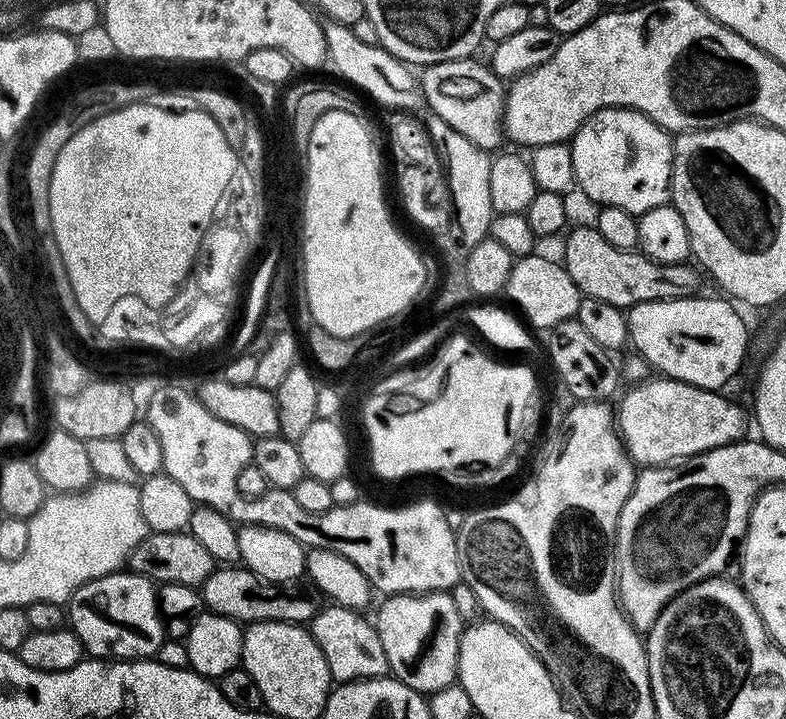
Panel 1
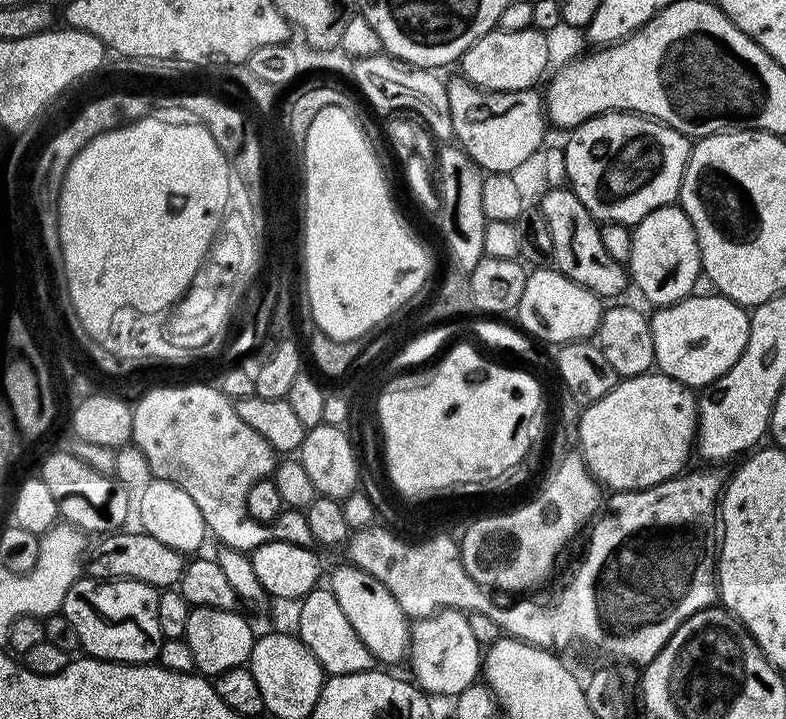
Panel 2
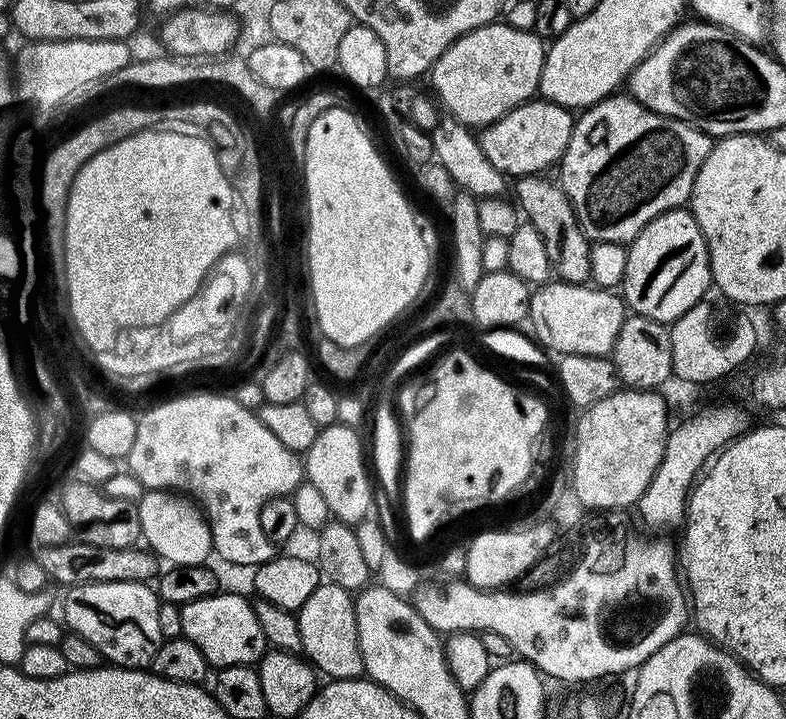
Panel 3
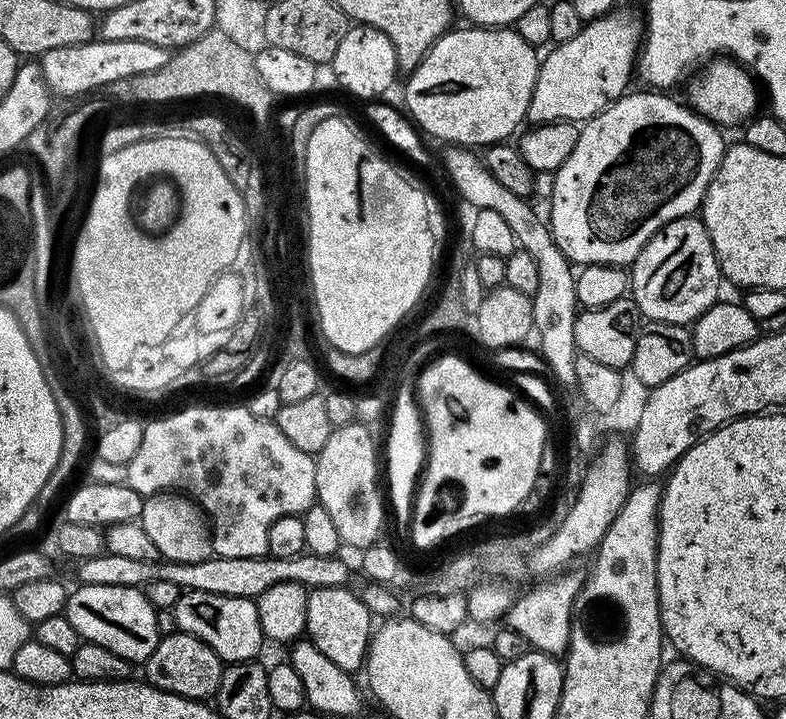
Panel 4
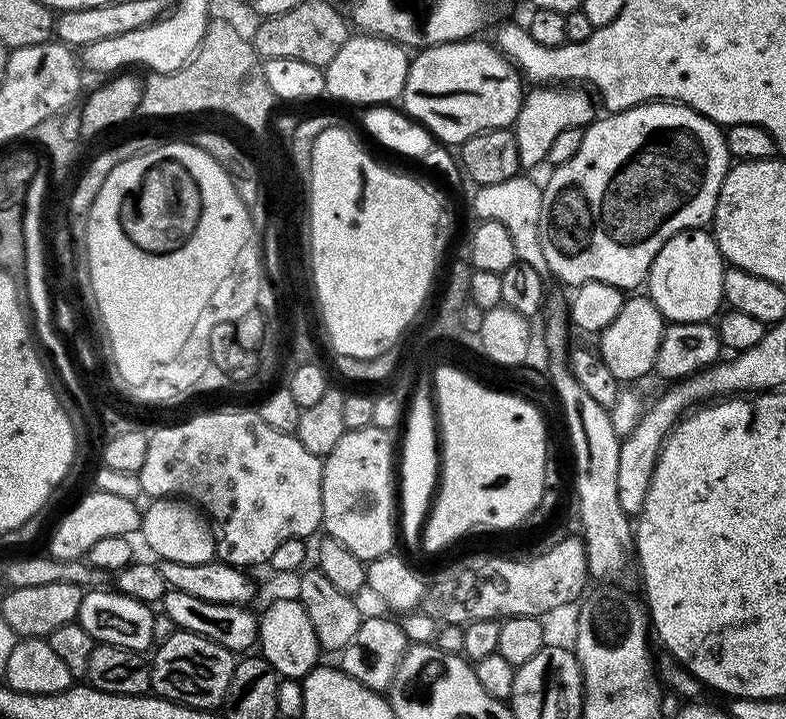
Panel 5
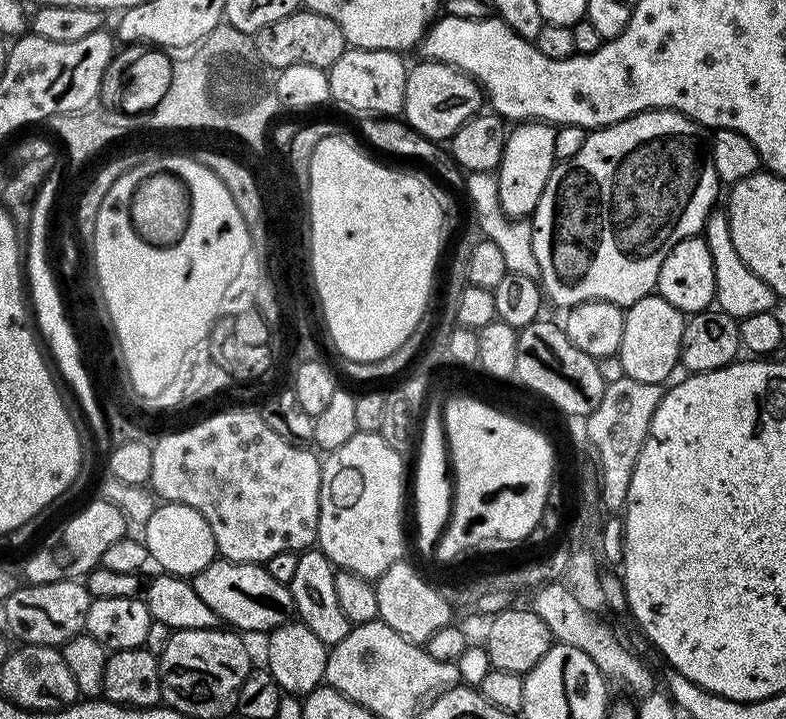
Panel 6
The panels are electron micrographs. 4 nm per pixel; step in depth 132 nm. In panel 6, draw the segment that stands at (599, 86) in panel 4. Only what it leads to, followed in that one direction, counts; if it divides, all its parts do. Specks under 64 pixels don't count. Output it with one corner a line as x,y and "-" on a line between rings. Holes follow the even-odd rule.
525,120
513,128
516,129
508,132
502,162
495,171
498,202
508,217
528,218
538,206
538,198
542,198
542,190
546,190
546,182
558,163
554,154
556,128
543,120

